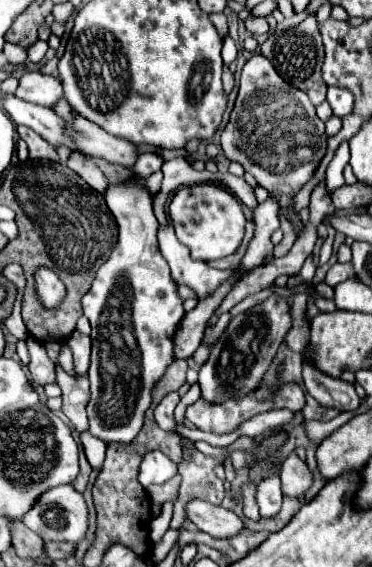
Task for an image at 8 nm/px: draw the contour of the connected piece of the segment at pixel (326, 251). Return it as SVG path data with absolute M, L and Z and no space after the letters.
M330 215L324 217L323 222L327 226L328 237L325 239L319 254L319 265L326 264L332 255L332 245L336 236L336 230L332 228L329 222Z

